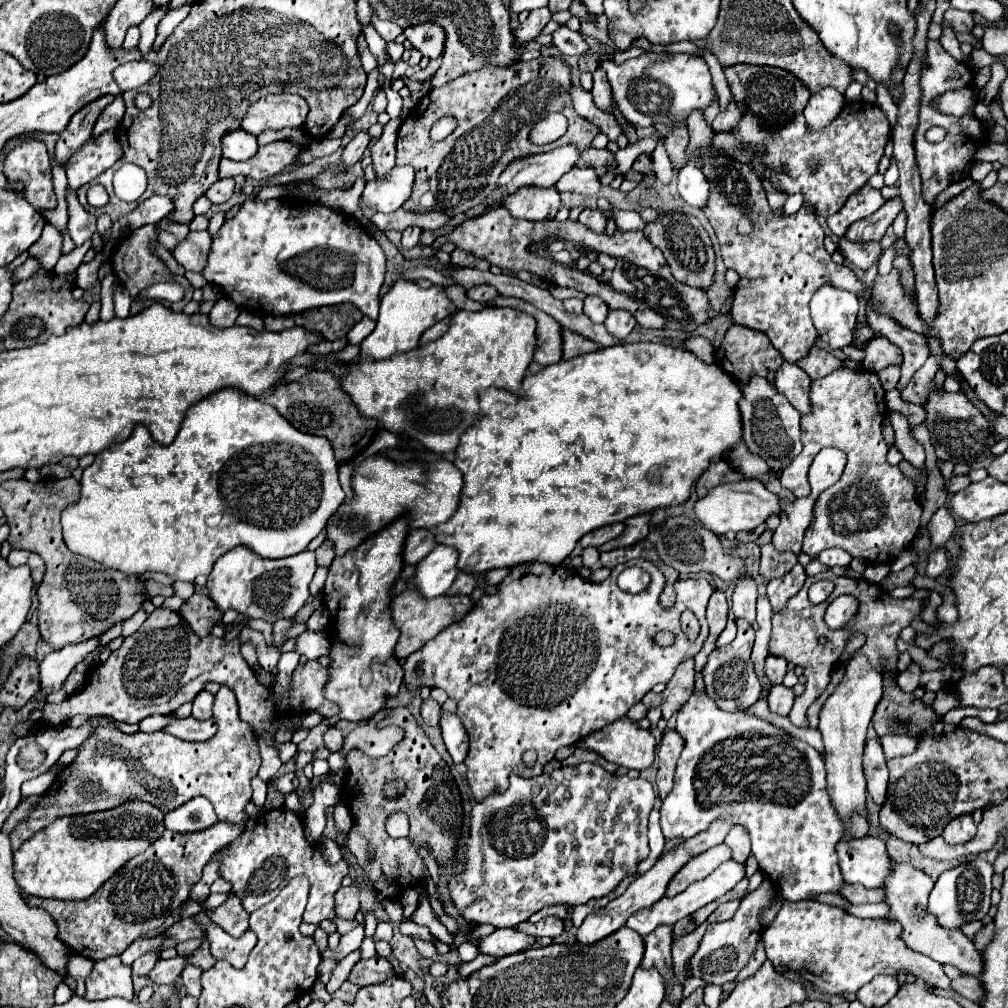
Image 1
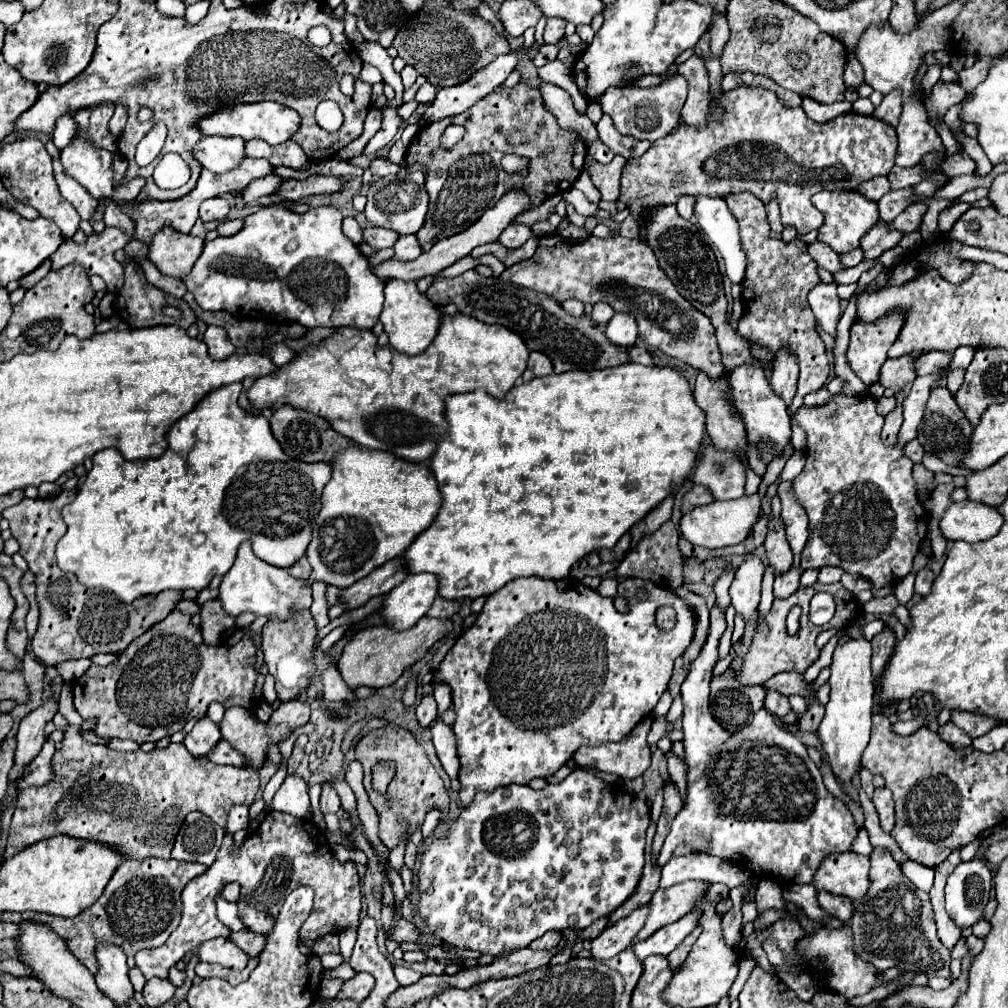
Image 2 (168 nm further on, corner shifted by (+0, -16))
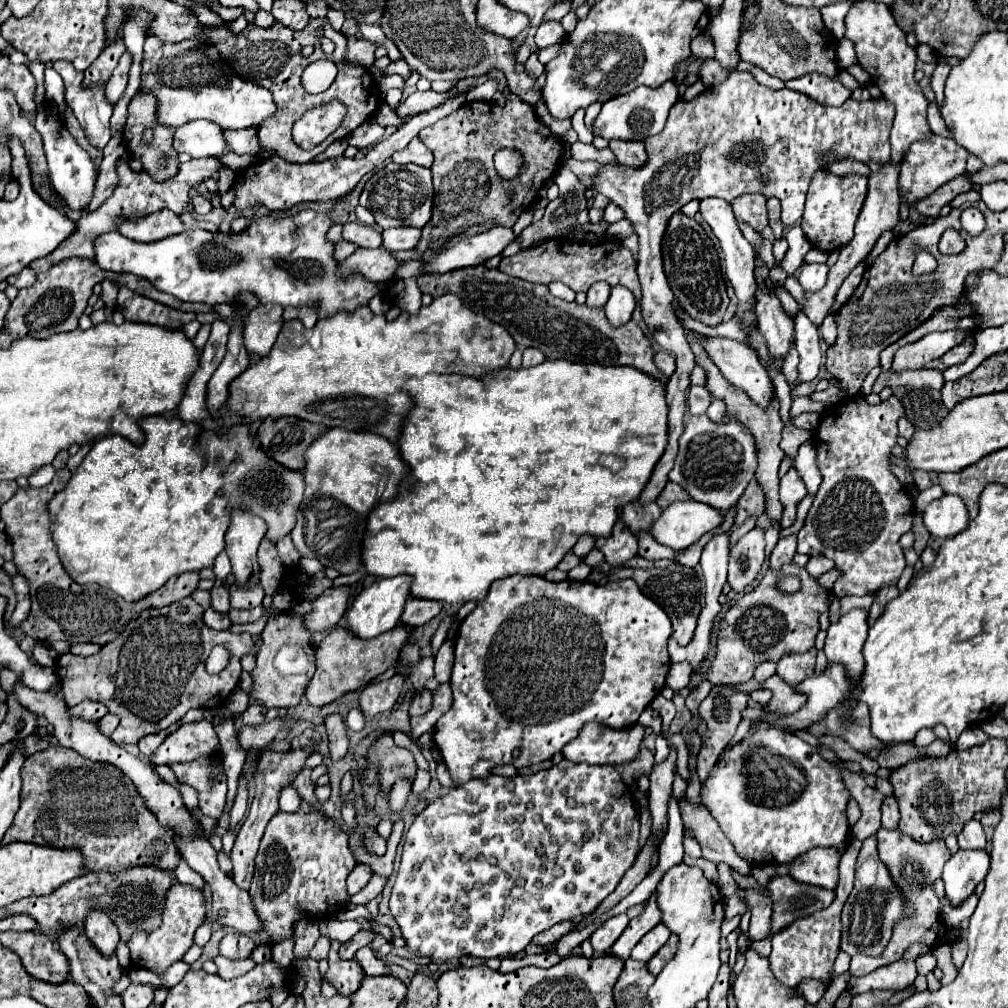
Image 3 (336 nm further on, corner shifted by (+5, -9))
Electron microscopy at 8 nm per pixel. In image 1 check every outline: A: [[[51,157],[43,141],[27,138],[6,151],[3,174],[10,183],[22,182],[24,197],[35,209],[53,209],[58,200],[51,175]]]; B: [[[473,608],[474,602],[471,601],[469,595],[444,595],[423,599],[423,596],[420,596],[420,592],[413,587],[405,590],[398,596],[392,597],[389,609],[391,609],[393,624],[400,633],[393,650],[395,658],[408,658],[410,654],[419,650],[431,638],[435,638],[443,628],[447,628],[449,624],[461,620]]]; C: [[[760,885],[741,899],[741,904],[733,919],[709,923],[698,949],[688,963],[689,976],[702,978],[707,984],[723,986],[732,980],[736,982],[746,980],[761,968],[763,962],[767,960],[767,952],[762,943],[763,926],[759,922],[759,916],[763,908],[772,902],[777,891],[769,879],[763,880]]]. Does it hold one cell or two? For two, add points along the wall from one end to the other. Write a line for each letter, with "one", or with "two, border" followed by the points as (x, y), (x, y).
A: one
B: one
C: two, border (761, 938), (757, 942), (754, 952), (748, 961), (736, 974), (735, 979)

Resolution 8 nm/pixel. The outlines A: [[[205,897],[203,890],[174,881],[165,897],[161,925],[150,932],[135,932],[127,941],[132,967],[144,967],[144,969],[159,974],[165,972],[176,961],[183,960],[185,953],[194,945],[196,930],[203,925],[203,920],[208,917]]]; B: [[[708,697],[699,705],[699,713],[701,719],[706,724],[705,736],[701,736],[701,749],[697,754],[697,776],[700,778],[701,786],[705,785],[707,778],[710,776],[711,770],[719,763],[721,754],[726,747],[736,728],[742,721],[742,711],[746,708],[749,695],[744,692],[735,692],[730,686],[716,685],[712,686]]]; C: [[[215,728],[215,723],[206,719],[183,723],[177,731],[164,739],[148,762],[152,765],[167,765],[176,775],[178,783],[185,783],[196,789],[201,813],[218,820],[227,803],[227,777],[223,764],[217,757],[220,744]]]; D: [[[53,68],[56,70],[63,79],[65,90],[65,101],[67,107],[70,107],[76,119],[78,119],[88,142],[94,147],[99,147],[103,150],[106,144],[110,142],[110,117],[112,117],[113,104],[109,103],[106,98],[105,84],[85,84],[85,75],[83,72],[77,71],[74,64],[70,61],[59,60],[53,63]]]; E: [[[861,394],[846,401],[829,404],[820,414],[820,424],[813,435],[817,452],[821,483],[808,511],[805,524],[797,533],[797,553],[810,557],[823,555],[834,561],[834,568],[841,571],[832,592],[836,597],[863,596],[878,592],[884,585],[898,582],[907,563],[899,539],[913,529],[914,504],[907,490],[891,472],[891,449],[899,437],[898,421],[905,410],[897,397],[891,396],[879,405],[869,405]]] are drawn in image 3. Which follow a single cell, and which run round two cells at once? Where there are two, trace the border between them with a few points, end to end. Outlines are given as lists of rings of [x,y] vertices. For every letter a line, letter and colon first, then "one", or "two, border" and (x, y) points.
A: one
B: one
C: two, border (216, 755), (214, 753), (205, 754), (192, 760), (174, 761), (166, 764)
D: one
E: one

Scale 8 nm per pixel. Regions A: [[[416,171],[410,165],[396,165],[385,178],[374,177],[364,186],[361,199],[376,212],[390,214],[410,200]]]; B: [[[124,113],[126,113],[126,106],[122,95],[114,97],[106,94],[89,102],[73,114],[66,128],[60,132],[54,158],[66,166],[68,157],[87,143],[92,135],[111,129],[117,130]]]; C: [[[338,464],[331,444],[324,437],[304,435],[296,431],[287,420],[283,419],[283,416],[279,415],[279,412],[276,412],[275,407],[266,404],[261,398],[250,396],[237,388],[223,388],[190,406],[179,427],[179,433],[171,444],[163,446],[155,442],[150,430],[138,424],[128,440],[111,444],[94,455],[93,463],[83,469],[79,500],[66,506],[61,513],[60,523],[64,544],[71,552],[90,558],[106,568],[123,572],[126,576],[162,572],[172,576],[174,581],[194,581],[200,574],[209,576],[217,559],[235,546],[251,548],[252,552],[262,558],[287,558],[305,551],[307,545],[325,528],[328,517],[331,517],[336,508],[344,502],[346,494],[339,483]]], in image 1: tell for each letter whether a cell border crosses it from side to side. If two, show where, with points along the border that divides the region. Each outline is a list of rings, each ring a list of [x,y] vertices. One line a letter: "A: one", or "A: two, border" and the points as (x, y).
A: one
B: two, border (114, 97), (100, 112), (93, 126), (92, 134)
C: one

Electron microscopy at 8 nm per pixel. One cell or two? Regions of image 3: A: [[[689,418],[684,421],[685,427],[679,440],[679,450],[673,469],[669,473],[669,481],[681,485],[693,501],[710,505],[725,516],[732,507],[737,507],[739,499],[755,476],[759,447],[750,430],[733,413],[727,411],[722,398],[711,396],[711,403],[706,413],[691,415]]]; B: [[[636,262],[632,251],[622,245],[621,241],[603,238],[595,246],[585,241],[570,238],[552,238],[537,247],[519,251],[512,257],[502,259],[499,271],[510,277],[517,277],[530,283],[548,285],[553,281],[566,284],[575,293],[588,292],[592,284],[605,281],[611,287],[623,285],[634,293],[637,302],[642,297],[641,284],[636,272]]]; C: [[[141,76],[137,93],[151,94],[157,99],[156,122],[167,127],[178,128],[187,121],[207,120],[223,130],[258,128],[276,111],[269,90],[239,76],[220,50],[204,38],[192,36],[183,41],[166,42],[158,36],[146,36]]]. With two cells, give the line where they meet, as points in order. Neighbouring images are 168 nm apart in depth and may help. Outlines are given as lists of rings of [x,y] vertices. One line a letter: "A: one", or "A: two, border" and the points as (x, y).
A: two, border (726, 409), (721, 419), (717, 422), (709, 418), (706, 413)
B: one
C: one

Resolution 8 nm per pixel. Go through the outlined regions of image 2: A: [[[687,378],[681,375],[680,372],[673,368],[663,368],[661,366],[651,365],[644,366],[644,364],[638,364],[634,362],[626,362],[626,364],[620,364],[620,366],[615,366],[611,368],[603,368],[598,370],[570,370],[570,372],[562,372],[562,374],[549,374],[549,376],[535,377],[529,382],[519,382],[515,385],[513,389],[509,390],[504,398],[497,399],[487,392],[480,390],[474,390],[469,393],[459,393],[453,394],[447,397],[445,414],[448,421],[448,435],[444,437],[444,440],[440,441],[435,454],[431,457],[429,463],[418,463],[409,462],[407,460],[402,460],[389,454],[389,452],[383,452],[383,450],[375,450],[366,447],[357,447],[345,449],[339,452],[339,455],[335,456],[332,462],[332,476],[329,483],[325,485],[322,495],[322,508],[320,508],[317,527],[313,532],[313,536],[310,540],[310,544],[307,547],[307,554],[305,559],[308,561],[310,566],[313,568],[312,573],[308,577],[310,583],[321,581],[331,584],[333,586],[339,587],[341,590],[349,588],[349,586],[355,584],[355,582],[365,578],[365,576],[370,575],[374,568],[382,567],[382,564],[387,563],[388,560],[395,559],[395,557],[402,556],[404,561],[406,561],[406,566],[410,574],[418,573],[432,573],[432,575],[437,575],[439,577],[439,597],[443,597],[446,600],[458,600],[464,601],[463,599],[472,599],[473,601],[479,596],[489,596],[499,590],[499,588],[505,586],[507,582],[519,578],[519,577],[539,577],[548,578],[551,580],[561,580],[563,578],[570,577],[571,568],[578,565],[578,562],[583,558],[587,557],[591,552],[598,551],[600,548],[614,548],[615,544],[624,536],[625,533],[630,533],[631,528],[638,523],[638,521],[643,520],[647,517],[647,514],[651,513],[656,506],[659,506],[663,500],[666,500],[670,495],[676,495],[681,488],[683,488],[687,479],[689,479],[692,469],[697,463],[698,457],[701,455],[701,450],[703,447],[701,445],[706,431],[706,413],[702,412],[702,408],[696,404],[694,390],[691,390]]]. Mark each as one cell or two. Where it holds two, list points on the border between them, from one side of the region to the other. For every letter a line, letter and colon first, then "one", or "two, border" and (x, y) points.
A: two, border (428, 463), (438, 484), (442, 501), (434, 521), (409, 544), (402, 555)

